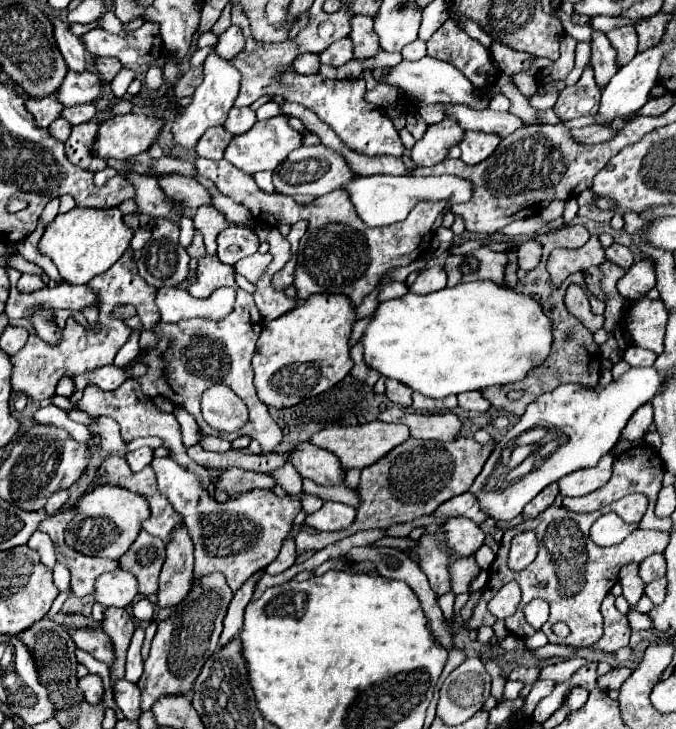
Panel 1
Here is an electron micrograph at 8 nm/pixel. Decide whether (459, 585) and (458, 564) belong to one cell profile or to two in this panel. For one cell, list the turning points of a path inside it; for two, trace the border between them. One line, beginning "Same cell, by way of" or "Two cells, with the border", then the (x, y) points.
Same cell, by way of (459, 575)

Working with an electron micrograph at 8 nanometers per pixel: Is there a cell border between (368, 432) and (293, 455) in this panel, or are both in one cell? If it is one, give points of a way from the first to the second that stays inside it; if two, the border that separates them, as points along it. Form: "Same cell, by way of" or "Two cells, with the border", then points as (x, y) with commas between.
Two cells, with the border (309, 442), (336, 455), (341, 467), (346, 470)

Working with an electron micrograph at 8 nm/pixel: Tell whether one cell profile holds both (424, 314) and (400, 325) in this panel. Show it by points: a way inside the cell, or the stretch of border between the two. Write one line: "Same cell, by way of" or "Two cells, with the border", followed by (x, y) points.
Same cell, by way of (412, 319)

